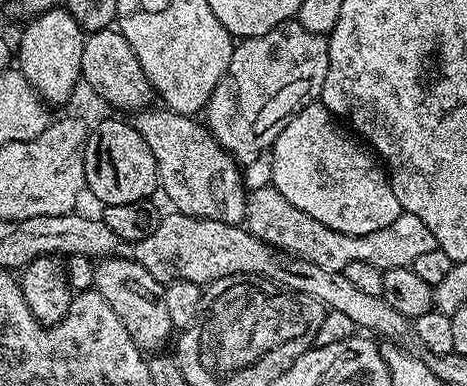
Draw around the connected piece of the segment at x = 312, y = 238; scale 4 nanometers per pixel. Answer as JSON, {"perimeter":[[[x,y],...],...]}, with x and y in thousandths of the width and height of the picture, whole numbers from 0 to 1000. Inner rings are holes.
{"perimeter":[[[585,479],[555,484],[535,497],[529,518],[529,565],[525,585],[537,606],[600,645],[612,645],[642,671],[687,687],[700,702],[732,702],[747,676],[790,676],[816,694],[878,694],[893,666],[934,648],[927,604],[901,573],[901,562],[884,562],[869,552],[854,557],[842,583],[824,583],[824,593],[807,593],[779,609],[741,609],[715,598],[704,583],[692,583],[662,557],[649,552]]]}

